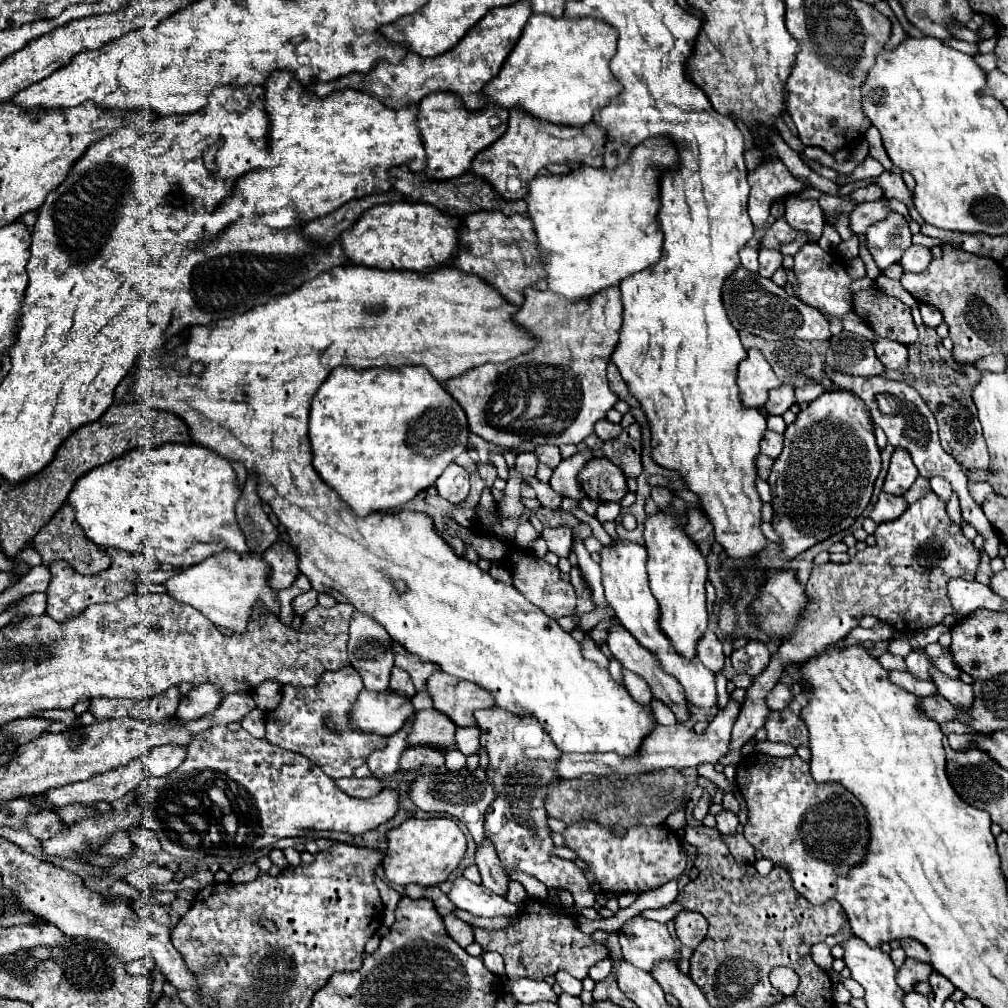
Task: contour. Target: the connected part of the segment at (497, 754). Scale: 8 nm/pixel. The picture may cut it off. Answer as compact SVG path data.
M492 707L474 713L480 727L480 745L486 749L490 765L486 769L488 783L494 787L496 799L488 807L484 831L490 841L496 841L496 853L504 869L520 869L546 887L560 887L574 895L576 907L574 913L580 915L580 909L592 907L596 893L590 889L590 883L576 863L560 859L552 853L552 831L546 823L548 813L544 809L544 797L552 783L560 781L556 763L562 757L562 751L552 745L548 733L534 717L520 717L508 713L506 709Z

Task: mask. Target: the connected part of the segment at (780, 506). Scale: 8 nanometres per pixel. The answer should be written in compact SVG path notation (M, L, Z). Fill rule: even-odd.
M826 391L796 415L796 421L784 431L784 451L774 461L768 485L772 487L774 531L782 539L782 549L788 559L808 547L848 529L866 509L872 497L874 481L880 473L880 449L874 437L874 425L866 405L848 391Z

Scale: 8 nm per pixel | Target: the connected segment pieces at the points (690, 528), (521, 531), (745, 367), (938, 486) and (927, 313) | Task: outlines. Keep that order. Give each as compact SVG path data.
M688 509L686 535L694 541L694 545L700 549L700 553L704 557L708 557L710 545L714 543L714 529L708 523L708 519L702 515L700 509Z
M522 523L518 529L516 529L516 543L518 543L518 547L520 549L524 549L524 547L528 547L528 543L532 541L532 539L536 539L538 537L538 533L534 531L534 527L530 525L530 523Z
M750 349L748 357L738 367L738 389L744 407L762 409L768 391L780 387L780 379L774 375L772 367L758 349Z
M932 477L932 479L930 479L930 485L932 485L932 491L934 491L940 499L944 499L944 501L950 499L952 487L948 485L948 481L944 481L944 477Z
M920 305L920 313L922 313L922 319L924 319L924 323L928 325L928 327L938 327L940 323L942 323L942 313L936 309L936 307L932 307L932 305Z

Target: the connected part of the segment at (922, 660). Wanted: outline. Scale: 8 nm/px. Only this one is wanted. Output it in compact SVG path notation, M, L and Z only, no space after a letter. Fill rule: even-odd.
M912 651L908 657L906 657L906 665L908 665L908 671L914 675L914 677L918 677L918 679L930 679L928 677L928 669L932 667L932 663L930 663L930 657L924 653L924 655L920 655L920 653L916 653L916 651Z

